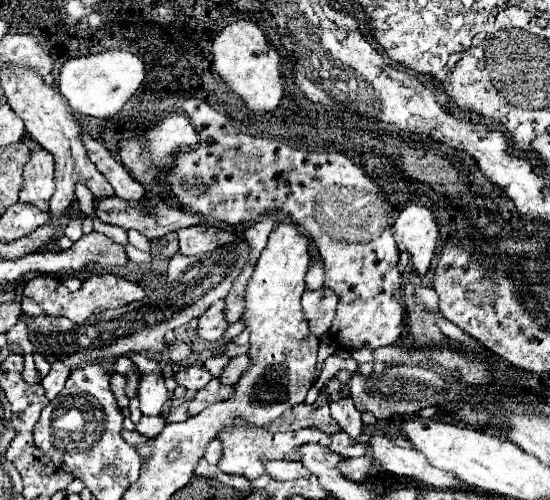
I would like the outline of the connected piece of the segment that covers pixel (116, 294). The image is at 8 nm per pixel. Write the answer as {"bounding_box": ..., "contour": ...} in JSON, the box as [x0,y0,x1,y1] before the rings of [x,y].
{"bounding_box":[24,274,146,324],"contour":[[[92,274],[92,276],[88,276],[82,282],[82,288],[76,290],[76,292],[70,292],[54,276],[36,276],[36,278],[26,282],[24,294],[34,298],[40,304],[40,308],[44,310],[44,314],[48,314],[48,316],[66,316],[74,324],[84,324],[84,320],[88,316],[96,314],[98,310],[118,308],[118,306],[130,304],[134,300],[144,300],[146,298],[146,290],[144,288],[140,288],[138,284],[134,284],[134,282],[126,280],[126,278],[120,278],[116,274]]]}

